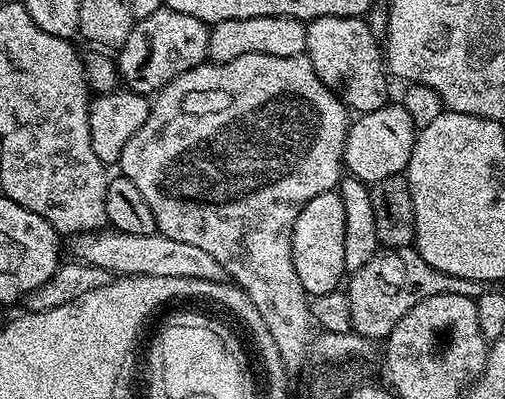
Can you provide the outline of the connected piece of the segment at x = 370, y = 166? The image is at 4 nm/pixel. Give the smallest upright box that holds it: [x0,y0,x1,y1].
[344,101,418,185]

